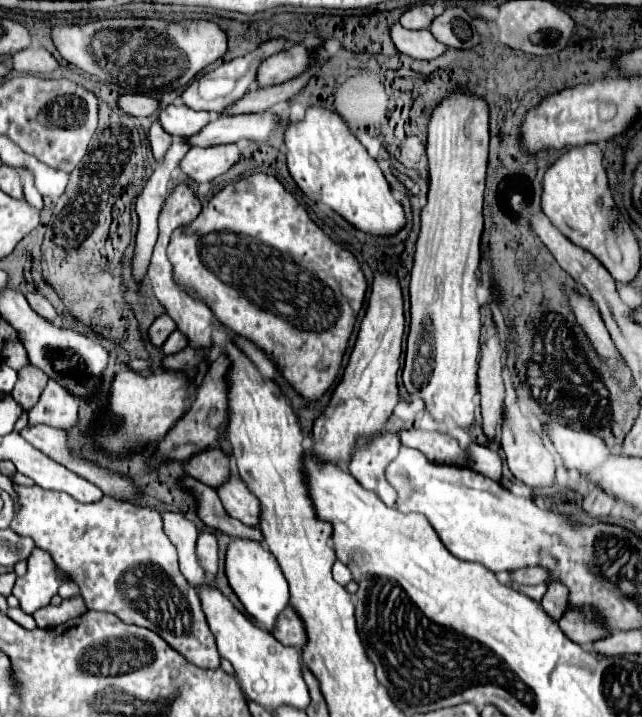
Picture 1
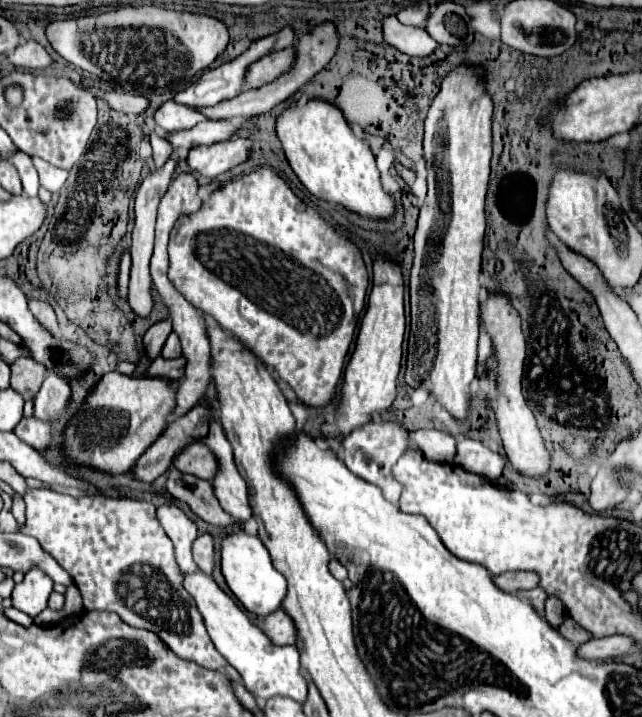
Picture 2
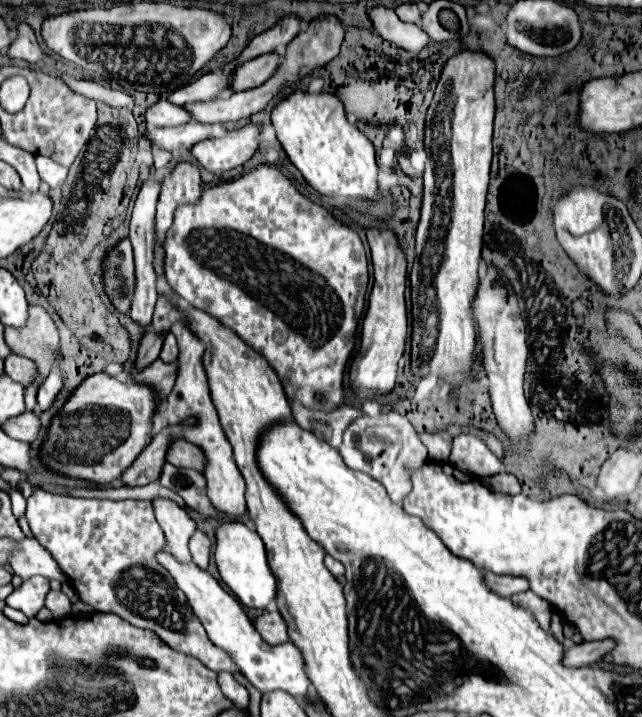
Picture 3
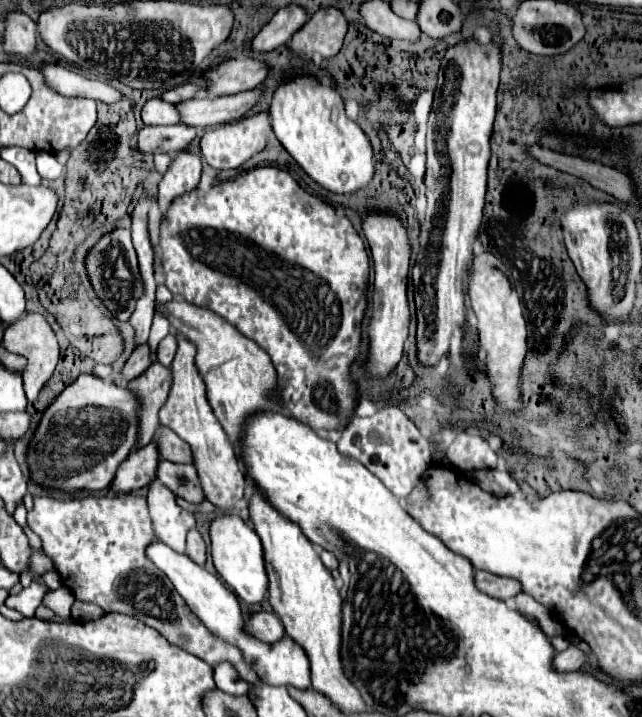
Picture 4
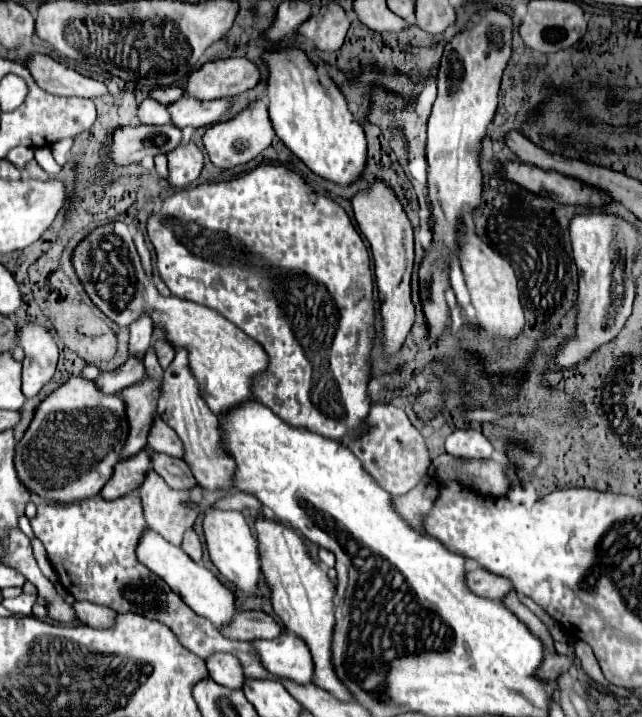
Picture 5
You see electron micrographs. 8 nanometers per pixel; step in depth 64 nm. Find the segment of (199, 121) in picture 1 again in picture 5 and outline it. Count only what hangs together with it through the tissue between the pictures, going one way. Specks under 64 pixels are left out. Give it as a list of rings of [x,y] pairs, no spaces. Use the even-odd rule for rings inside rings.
[[[146,98],[138,108],[138,120],[140,124],[170,124],[172,116],[168,116],[168,106]]]

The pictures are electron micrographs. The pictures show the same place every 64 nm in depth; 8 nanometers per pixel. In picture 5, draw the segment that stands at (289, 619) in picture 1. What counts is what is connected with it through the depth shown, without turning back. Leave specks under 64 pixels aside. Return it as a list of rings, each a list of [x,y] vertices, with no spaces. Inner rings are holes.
[[[236,612],[232,624],[222,630],[234,640],[274,640],[282,634],[280,624],[266,612]]]

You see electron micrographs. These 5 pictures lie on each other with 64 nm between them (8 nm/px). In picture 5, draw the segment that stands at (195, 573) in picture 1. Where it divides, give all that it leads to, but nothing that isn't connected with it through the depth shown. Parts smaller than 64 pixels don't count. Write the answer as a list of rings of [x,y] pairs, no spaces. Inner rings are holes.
[[[154,470],[148,472],[144,484],[140,486],[140,498],[142,498],[142,508],[144,508],[144,518],[148,522],[148,526],[158,532],[160,536],[164,536],[164,540],[168,540],[170,544],[174,546],[182,546],[182,538],[184,538],[184,532],[188,528],[194,526],[194,520],[200,512],[204,512],[212,502],[216,502],[218,498],[216,496],[222,496],[222,494],[212,494],[212,492],[206,492],[204,488],[196,486],[192,488],[190,492],[180,492],[180,490],[172,490]],[[184,500],[194,500],[198,502],[198,508],[186,508],[182,502]]]

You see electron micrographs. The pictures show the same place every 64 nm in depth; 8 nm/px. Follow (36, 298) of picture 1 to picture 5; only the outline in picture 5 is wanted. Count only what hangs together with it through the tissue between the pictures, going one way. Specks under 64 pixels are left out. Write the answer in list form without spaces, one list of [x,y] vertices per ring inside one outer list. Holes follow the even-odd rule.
[[[18,322],[16,340],[26,354],[22,368],[22,392],[26,398],[32,398],[54,376],[58,346],[46,326],[38,322]]]

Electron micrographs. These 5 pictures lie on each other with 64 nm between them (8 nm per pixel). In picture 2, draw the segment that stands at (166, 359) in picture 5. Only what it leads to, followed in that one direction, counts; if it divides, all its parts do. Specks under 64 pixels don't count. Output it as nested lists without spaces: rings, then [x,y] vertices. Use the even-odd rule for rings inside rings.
[[[172,332],[162,348],[162,356],[164,358],[178,358],[182,354],[182,348],[180,348],[180,338],[176,336],[176,332]]]

